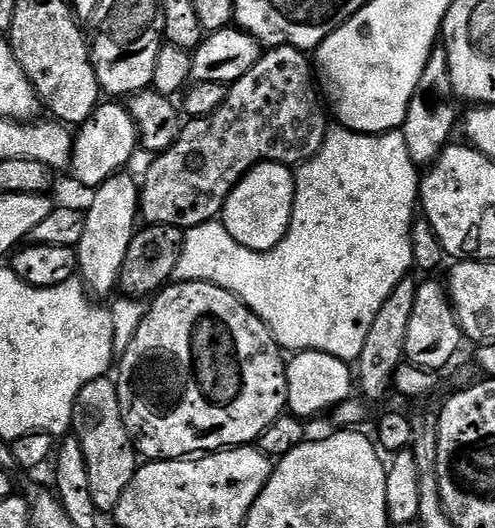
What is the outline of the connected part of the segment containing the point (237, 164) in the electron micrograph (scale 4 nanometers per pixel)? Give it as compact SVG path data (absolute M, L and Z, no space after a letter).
M276 45L268 48L266 52L260 56L259 61L245 75L241 75L241 79L230 82L225 97L225 103L221 107L217 107L215 113L209 114L207 117L196 117L188 120L183 128L183 133L179 140L164 149L154 159L155 162L147 169L147 178L141 181L141 201L144 206L151 205L151 213L156 222L159 223L178 223L184 230L197 227L201 223L209 223L216 220L222 214L227 200L231 192L237 187L237 183L241 183L241 179L255 165L261 164L262 161L282 161L283 164L292 167L298 167L304 161L310 161L312 157L316 157L321 151L321 147L325 143L329 132L329 124L327 125L327 113L324 98L321 96L320 86L317 84L317 74L313 68L313 61L310 56L302 49L295 49L292 45Z

